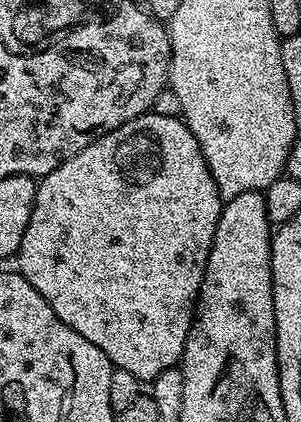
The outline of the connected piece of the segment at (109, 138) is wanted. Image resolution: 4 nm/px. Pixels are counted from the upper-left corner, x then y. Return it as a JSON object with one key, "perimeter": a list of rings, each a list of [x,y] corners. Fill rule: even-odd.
{"perimeter":[[[151,112],[143,114],[122,124],[114,132],[103,134],[98,140],[82,148],[82,152],[70,156],[61,166],[54,168],[54,172],[39,179],[34,208],[30,212],[30,224],[26,224],[26,236],[22,236],[18,273],[48,301],[50,308],[54,308],[56,315],[66,325],[78,332],[78,336],[86,336],[90,344],[102,348],[102,352],[106,352],[115,369],[130,372],[130,376],[134,376],[142,384],[151,383],[153,378],[183,359],[196,300],[200,296],[200,285],[204,283],[210,248],[214,244],[214,232],[220,219],[221,205],[218,184],[214,176],[210,176],[210,168],[202,156],[202,148],[183,121],[180,118],[158,116]]]}

